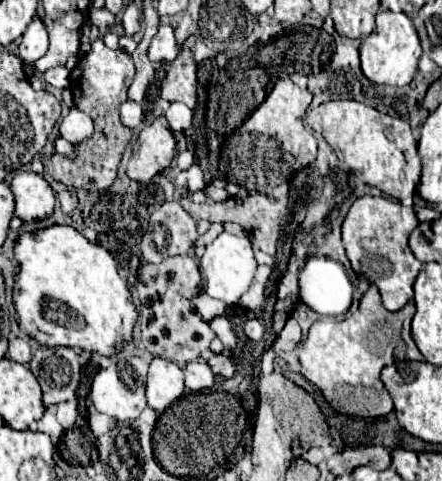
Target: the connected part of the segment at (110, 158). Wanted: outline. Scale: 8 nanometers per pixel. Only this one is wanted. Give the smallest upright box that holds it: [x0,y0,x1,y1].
[48,40,135,190]

